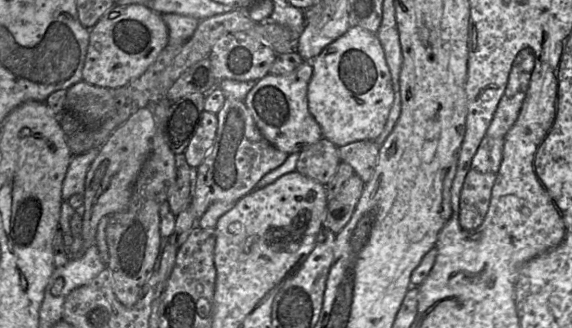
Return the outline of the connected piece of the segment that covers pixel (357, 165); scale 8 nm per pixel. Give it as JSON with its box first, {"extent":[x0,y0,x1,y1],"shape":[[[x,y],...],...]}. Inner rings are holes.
{"extent":[339,140,379,182],"shape":[[[361,140],[339,147],[341,162],[348,163],[363,182],[373,176],[378,158],[379,146],[370,140]]]}

